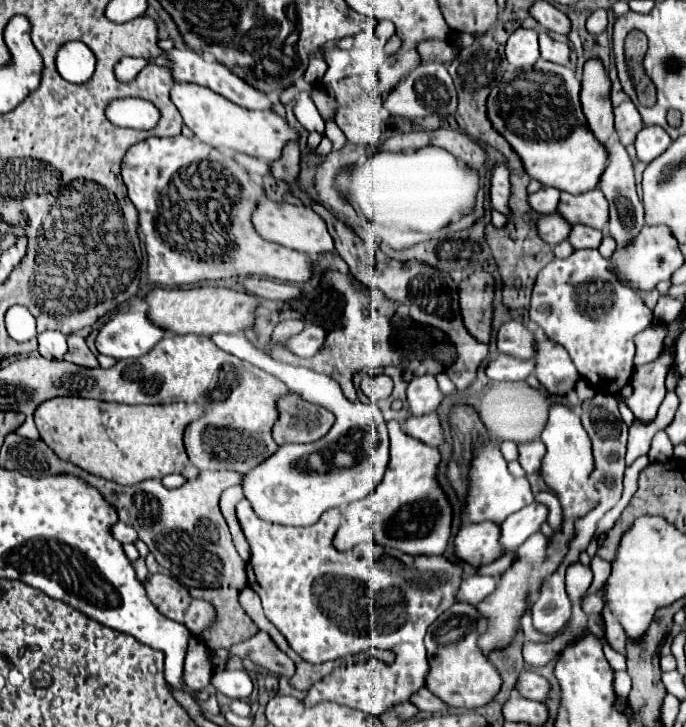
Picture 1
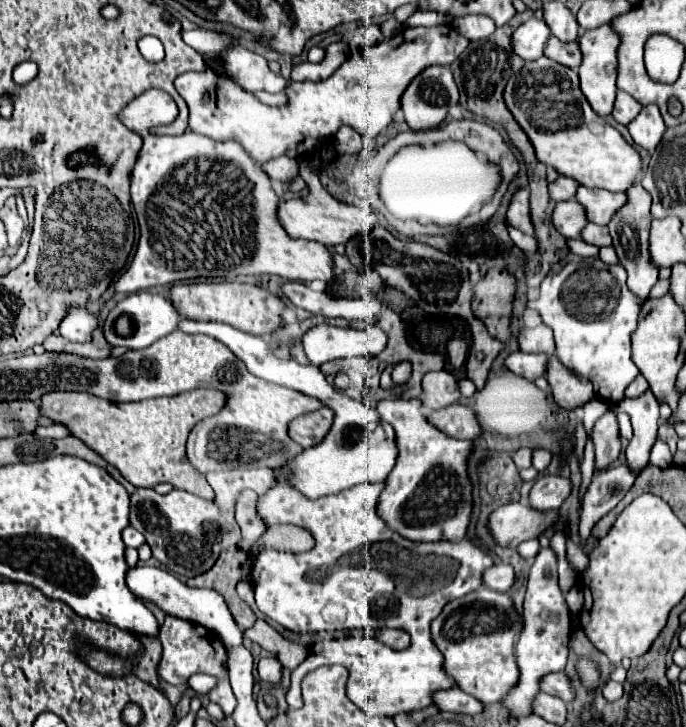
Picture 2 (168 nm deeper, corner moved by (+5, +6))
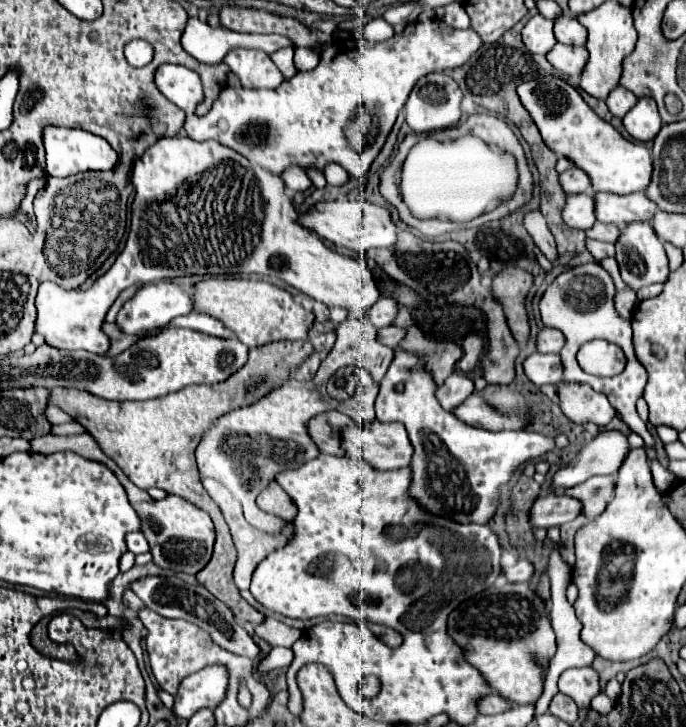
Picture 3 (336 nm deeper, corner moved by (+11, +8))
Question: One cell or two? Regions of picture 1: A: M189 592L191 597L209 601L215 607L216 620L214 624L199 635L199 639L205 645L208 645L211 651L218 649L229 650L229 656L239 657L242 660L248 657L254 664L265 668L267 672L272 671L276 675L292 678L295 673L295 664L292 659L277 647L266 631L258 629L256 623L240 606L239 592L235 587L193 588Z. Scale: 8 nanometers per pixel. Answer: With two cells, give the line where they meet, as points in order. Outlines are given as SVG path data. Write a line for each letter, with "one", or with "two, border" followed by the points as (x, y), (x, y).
A: two, border (258, 629), (248, 638), (236, 642), (229, 650)

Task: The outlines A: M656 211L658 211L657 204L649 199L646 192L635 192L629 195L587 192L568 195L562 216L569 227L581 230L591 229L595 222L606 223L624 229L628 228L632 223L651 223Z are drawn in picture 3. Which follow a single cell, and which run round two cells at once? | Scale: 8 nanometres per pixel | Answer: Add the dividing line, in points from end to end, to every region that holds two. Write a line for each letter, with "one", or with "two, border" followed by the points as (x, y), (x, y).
A: two, border (593, 193), (595, 207), (597, 221)

